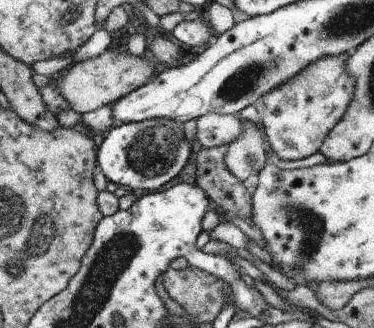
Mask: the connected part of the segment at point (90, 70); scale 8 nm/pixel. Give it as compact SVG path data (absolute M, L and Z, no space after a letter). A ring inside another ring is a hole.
M108 47L97 57L76 62L76 65L60 79L52 79L51 76L36 73L33 75L33 82L39 90L44 85L54 83L70 108L74 109L76 113L84 115L86 112L100 109L102 106L112 106L118 99L122 99L128 93L132 93L135 89L152 81L154 73L156 73L156 63L151 62L143 55L136 56L128 50L121 52L119 48Z

